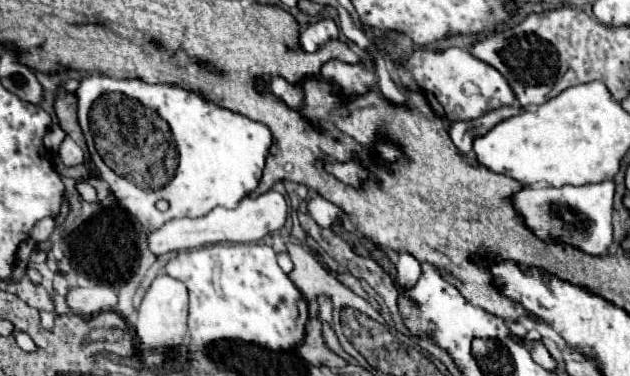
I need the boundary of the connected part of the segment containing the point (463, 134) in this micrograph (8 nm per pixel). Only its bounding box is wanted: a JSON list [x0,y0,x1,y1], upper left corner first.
[449,105,521,153]

